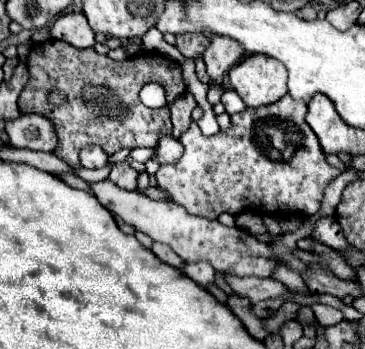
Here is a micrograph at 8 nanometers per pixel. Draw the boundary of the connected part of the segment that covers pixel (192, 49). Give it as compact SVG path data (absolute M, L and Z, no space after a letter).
M180 34L176 36L176 48L186 58L198 58L208 48L210 38L208 36L196 36L196 34Z

